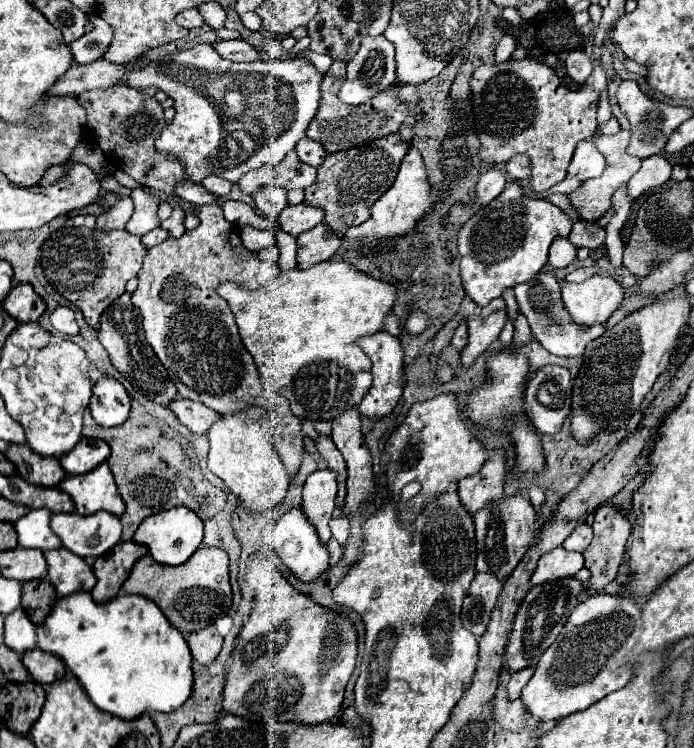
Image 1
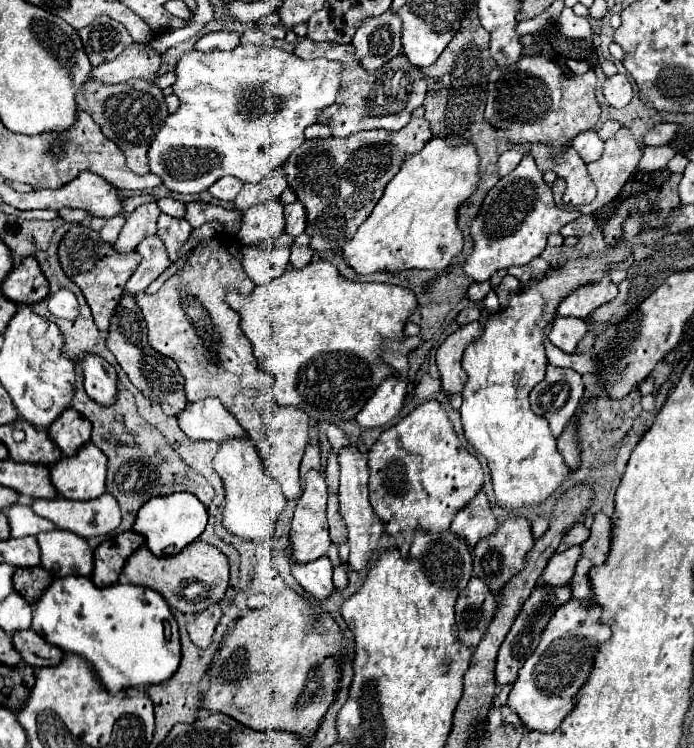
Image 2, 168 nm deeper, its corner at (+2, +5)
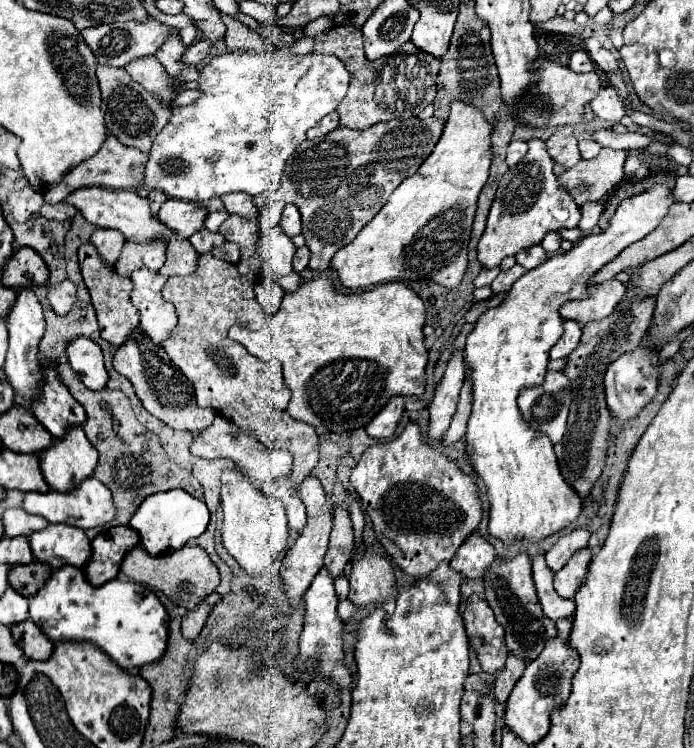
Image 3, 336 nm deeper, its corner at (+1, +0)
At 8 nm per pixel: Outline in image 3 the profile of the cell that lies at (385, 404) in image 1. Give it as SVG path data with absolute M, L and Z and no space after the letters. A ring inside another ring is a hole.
M393 396L393 400L389 400L389 404L385 404L385 408L381 408L377 416L373 416L373 420L365 426L365 430L371 438L377 440L391 438L401 416L403 416L403 396Z

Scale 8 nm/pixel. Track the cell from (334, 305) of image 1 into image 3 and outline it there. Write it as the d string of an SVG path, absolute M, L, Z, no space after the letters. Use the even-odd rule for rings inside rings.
M317 276L303 282L295 292L287 292L281 310L269 316L261 330L253 332L235 324L229 336L241 342L259 360L277 358L283 364L283 378L293 394L287 410L293 418L305 420L313 428L349 432L363 428L391 396L421 396L425 392L427 350L423 346L423 324L425 306L403 282L381 284L357 294L341 294L333 288L329 278Z

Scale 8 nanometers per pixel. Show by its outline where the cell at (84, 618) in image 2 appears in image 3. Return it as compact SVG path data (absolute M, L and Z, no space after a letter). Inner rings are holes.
M65 566L53 572L53 576L47 580L45 588L37 592L29 600L29 616L31 620L41 628L41 632L51 640L51 642L89 642L95 644L99 650L107 652L111 660L131 672L137 674L139 668L153 664L161 660L167 648L167 638L169 638L169 614L165 606L159 602L155 592L151 592L147 586L137 584L137 582L121 582L121 580L111 580L109 584L103 586L91 586L89 580L85 580L85 574L81 568Z

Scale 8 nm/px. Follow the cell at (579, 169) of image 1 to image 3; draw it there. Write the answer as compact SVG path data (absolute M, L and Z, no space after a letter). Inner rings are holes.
M581 140L579 142L579 152L581 152L581 158L585 158L585 160L595 158L599 154L599 150L601 150L601 146L595 140Z

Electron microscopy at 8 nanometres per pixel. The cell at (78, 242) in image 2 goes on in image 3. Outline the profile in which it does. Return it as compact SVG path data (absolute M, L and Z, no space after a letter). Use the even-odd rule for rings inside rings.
M91 242L79 246L79 270L85 280L87 290L91 292L91 302L97 312L101 338L115 346L121 346L125 342L127 334L139 326L139 310L129 300L129 292L133 288L131 278L119 276L111 264L105 264L105 260L101 260L101 256L97 256L97 250L93 248Z

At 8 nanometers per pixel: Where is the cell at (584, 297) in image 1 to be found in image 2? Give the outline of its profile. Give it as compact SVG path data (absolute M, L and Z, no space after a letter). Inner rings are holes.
M606 275L600 283L596 283L596 287L582 287L580 291L574 291L566 299L562 299L562 303L558 305L558 315L586 319L596 307L614 299L616 293L618 287Z

